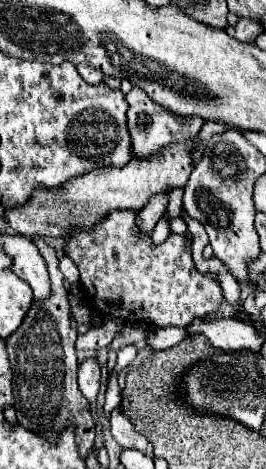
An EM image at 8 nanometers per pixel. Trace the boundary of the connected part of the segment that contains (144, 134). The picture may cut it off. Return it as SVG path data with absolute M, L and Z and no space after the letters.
M133 88L125 96L129 110L127 110L127 128L131 132L131 154L135 160L139 156L153 156L159 152L159 148L165 148L171 144L171 140L189 140L195 138L203 126L203 120L197 116L179 116L159 104L155 104L141 88Z

